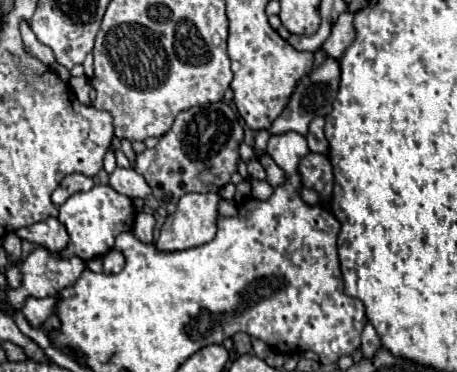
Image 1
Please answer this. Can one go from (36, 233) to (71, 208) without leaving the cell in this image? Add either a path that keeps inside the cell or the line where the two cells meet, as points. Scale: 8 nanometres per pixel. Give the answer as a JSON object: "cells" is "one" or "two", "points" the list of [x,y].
{"cells":"two","points":[[56,217],[65,226],[65,230],[69,234],[69,243],[58,253]]}

